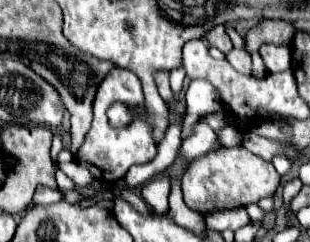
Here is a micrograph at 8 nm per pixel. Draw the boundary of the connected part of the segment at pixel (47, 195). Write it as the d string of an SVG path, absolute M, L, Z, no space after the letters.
M37 186L33 202L35 204L55 204L59 198L61 198L59 190L53 190L53 188L47 188L47 186Z

